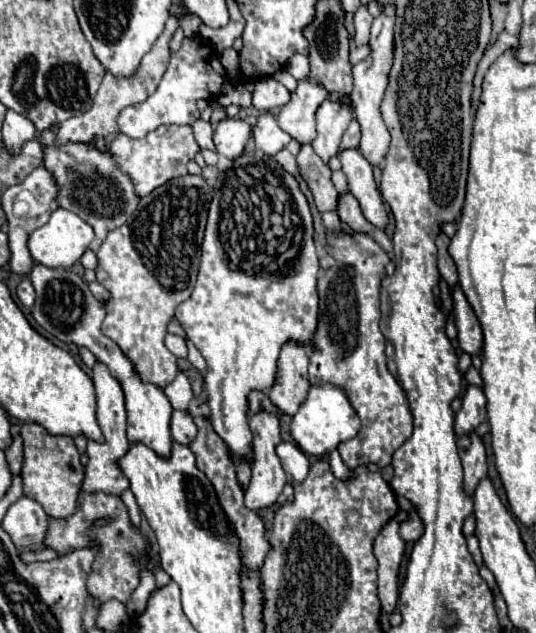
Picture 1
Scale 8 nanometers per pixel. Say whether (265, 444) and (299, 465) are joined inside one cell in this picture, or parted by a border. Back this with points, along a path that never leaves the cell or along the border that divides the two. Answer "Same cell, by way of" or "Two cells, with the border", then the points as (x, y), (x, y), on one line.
Two cells, with the border (284, 439), (276, 447), (276, 453), (279, 457), (279, 460), (281, 461), (281, 466), (285, 471), (287, 483)

